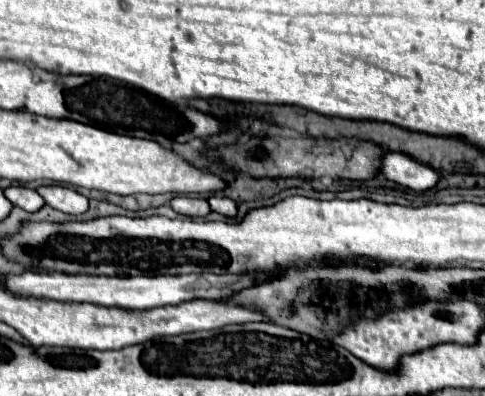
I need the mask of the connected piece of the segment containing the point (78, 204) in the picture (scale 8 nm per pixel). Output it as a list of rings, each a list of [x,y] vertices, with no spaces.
[[[43,185],[37,193],[45,199],[45,203],[61,213],[67,215],[81,215],[89,209],[89,199],[77,193],[75,189],[61,187],[61,185]]]

